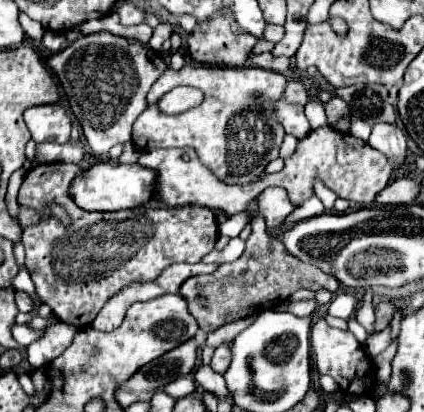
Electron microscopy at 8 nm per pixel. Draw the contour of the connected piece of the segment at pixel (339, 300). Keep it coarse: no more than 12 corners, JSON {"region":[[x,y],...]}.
{"region":[[337,294],[329,314],[353,318],[359,306],[355,294]]}

